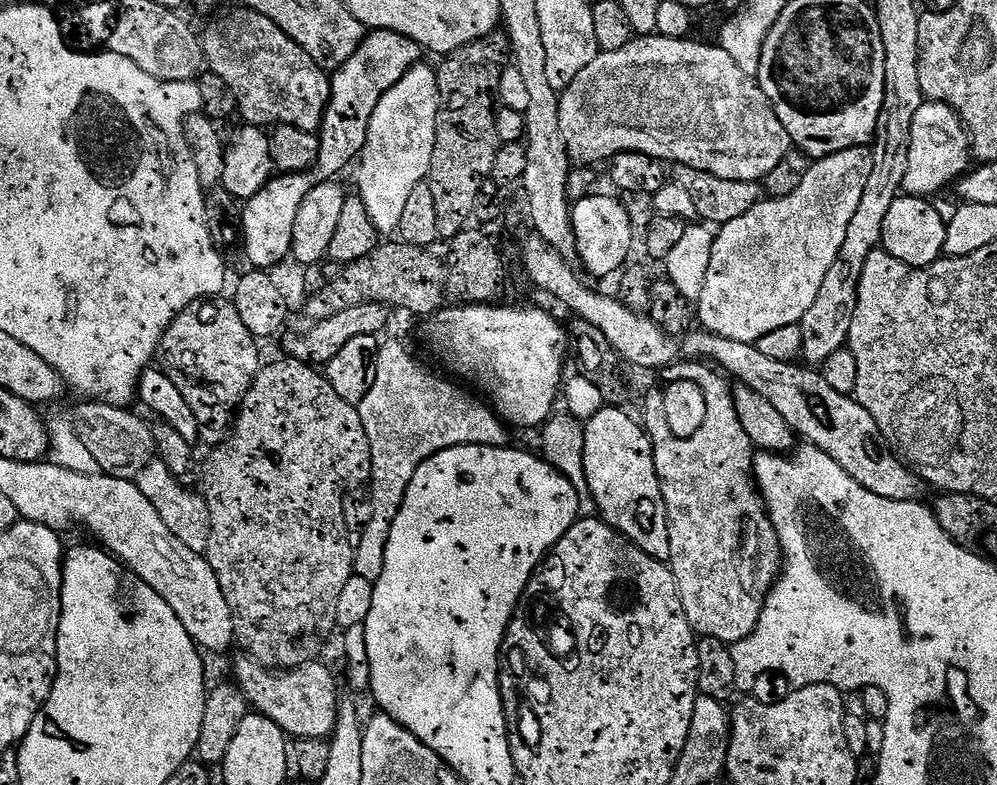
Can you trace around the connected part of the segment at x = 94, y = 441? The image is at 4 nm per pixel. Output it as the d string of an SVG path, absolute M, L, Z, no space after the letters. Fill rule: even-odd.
M84 402L74 415L74 423L78 438L82 438L82 446L90 450L103 475L135 481L144 476L146 466L157 455L157 444L149 422L128 411L132 410L103 402Z

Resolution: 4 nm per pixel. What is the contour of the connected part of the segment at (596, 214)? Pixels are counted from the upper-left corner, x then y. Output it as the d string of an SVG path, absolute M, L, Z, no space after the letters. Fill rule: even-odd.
M589 194L575 201L572 208L572 224L577 238L579 263L584 264L583 271L592 276L608 276L611 272L619 273L629 263L628 255L632 252L632 216L624 209L624 204L615 195L596 196Z

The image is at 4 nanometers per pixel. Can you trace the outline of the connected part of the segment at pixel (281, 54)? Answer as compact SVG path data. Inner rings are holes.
M233 7L233 12L228 12L225 16L217 15L212 25L202 32L204 46L204 62L207 71L218 74L218 78L223 78L234 90L238 116L245 125L255 126L265 130L271 130L281 124L298 126L298 130L319 133L320 124L324 121L324 112L328 109L328 100L332 97L332 82L329 73L323 68L319 68L266 14L258 14L249 8Z

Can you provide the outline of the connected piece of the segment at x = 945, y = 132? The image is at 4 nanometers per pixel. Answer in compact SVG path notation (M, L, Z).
M926 102L914 114L914 126L912 127L912 142L908 146L908 165L906 166L906 178L903 191L909 196L935 197L935 192L940 192L944 187L955 185L960 177L969 171L970 141L968 129L964 127L960 116L950 106L935 102Z

